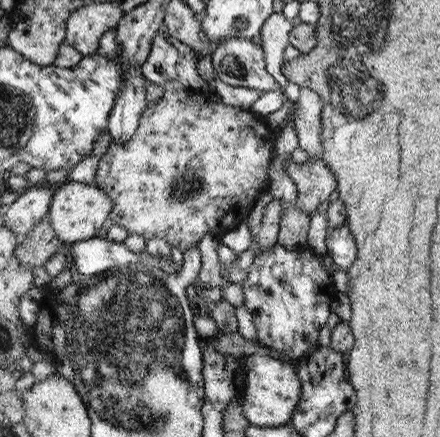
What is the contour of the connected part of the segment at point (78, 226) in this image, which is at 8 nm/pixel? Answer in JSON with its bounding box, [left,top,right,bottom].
[50,180,116,243]

